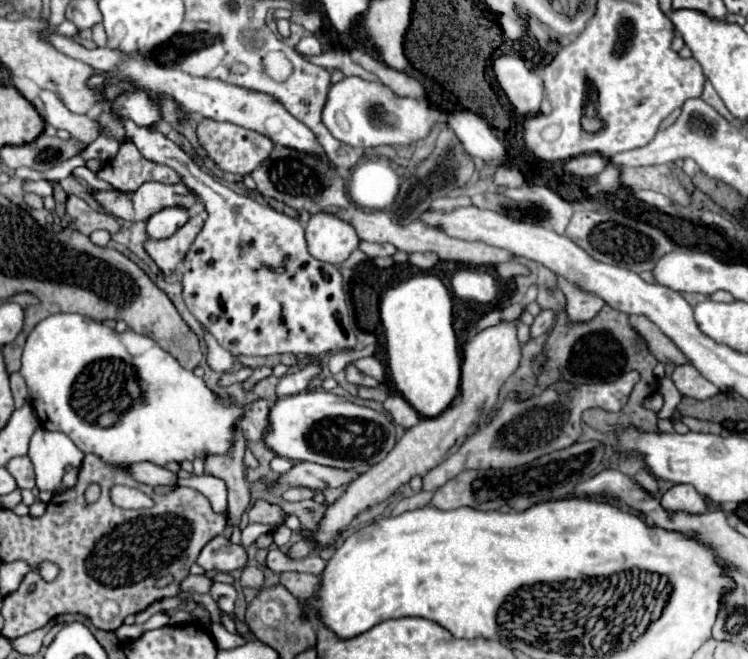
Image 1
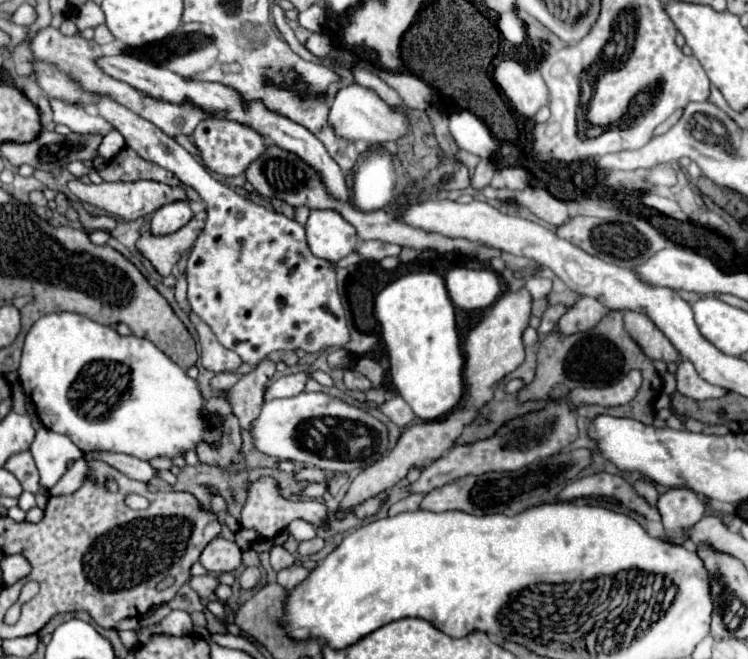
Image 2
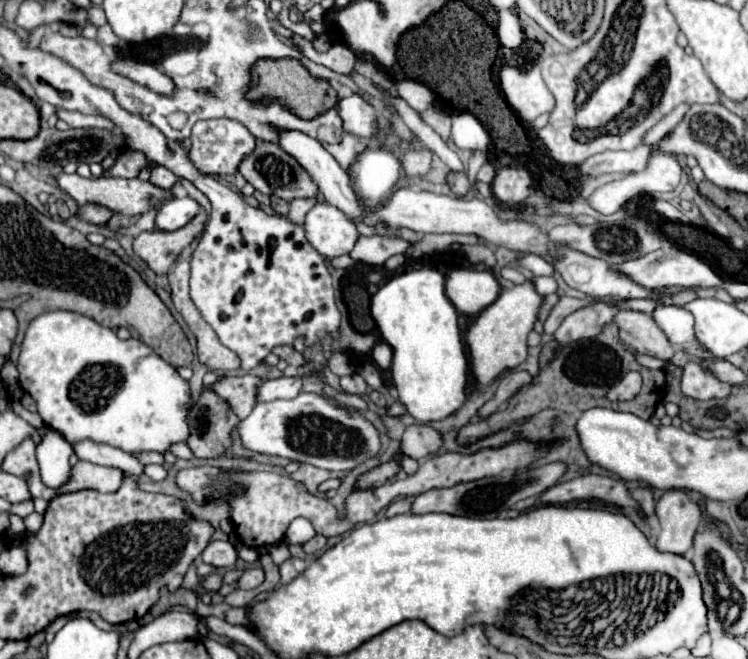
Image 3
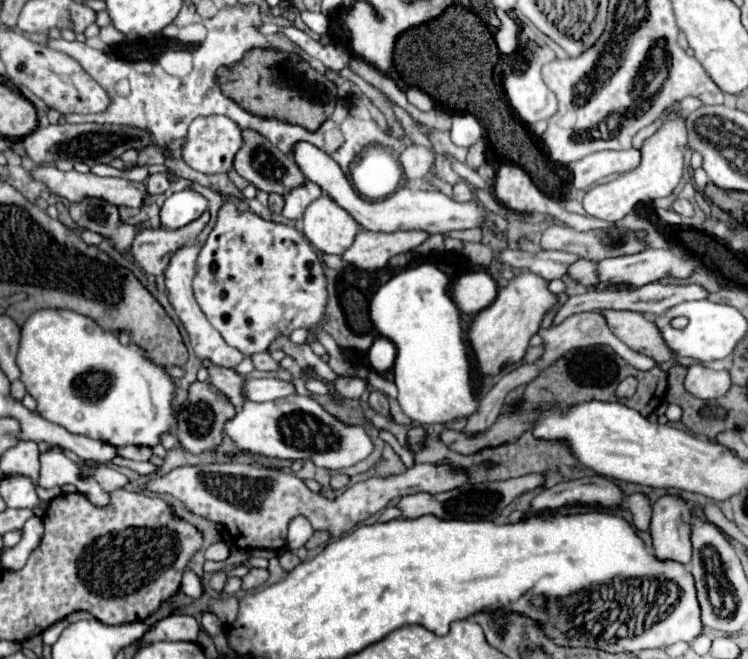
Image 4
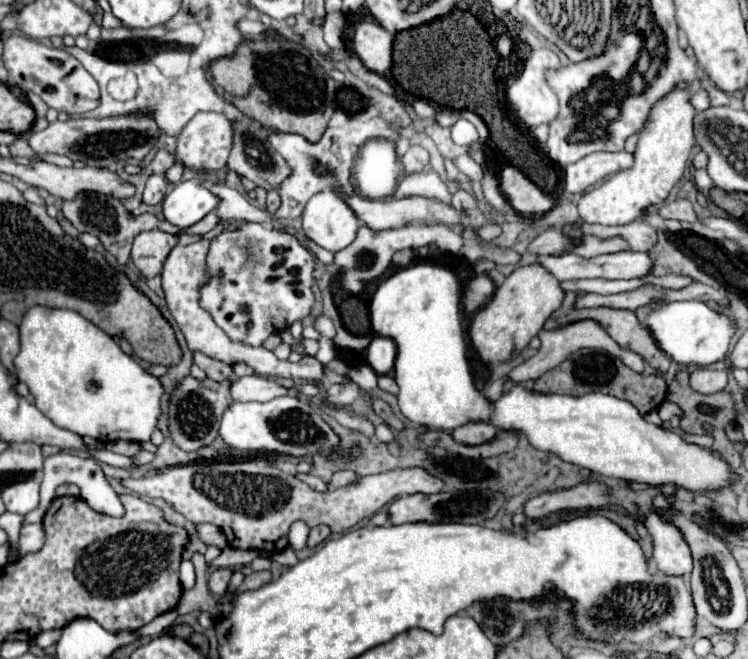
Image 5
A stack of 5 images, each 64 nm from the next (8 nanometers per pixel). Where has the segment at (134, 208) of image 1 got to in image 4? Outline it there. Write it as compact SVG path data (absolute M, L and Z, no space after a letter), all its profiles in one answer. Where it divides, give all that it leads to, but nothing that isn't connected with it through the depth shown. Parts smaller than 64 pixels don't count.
M40 164L36 166L34 170L28 172L30 178L34 178L36 182L42 182L44 186L48 186L48 190L56 196L62 196L70 202L76 202L76 200L82 200L84 196L96 196L96 198L102 198L102 200L108 200L116 206L132 206L132 208L138 208L144 204L146 200L146 188L140 184L140 182L132 182L132 180L124 180L124 178L110 178L110 176L96 176L92 172L86 172L86 174L80 174L76 170L68 170L68 172L62 172L54 166L46 166L46 164Z

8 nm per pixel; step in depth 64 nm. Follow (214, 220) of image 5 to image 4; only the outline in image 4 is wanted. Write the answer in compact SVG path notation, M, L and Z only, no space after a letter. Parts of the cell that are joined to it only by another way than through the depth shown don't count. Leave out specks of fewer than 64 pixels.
M204 212L198 220L178 230L144 228L134 238L132 258L144 268L146 274L158 276L168 266L172 252L176 252L176 248L184 246L186 242L192 242L206 228L208 222L210 222L210 212Z

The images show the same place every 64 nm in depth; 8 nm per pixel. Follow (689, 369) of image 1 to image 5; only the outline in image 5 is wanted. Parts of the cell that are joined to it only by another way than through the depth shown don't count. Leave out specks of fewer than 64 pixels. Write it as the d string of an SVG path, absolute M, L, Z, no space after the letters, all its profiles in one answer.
M694 368L690 372L690 386L700 394L716 394L724 390L728 374L724 370L710 370L710 368Z

